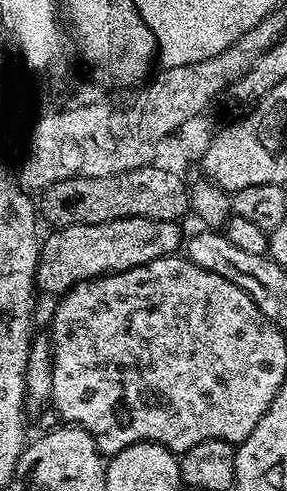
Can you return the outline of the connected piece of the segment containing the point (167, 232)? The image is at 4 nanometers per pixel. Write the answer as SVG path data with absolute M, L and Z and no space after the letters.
M124 218L103 224L77 224L51 231L50 237L43 239L38 254L38 274L36 284L46 292L65 294L85 280L95 280L98 276L109 276L111 272L123 272L146 264L149 260L159 260L162 256L177 253L183 247L184 235L173 220L153 220L152 218Z

